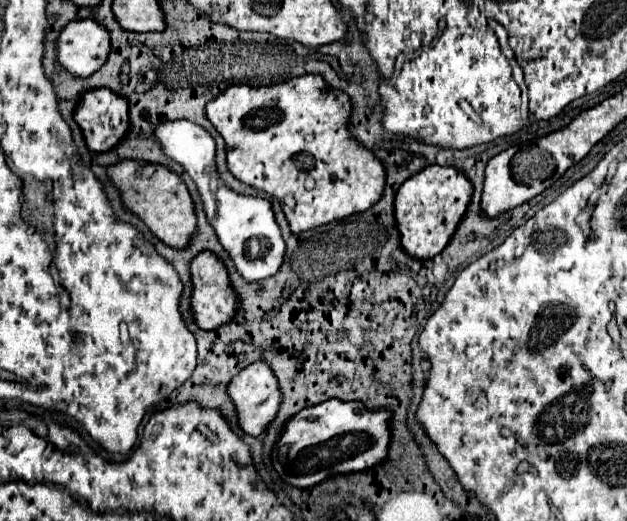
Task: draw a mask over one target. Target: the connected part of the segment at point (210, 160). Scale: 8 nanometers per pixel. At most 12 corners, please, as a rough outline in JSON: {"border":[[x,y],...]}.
{"border":[[189,120],[161,122],[163,154],[197,184],[243,280],[273,276],[285,242],[271,202],[241,196],[215,168],[215,140]]}

